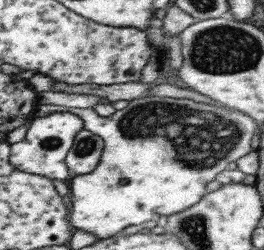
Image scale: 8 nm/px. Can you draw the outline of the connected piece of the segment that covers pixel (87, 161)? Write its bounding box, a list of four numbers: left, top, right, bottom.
[67,127,104,176]

